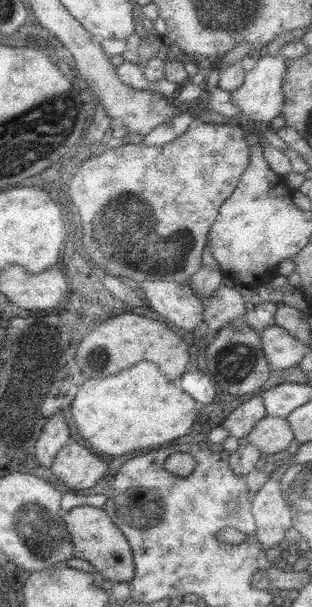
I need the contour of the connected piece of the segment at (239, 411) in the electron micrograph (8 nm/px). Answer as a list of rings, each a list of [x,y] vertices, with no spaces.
[[[259,394],[236,406],[221,422],[233,438],[243,438],[253,425],[264,417],[264,406]]]

